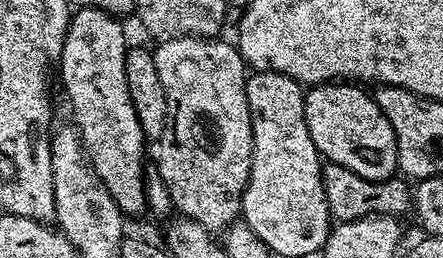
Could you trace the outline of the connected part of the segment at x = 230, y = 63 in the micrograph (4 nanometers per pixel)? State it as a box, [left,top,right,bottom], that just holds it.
[152,37,252,231]

